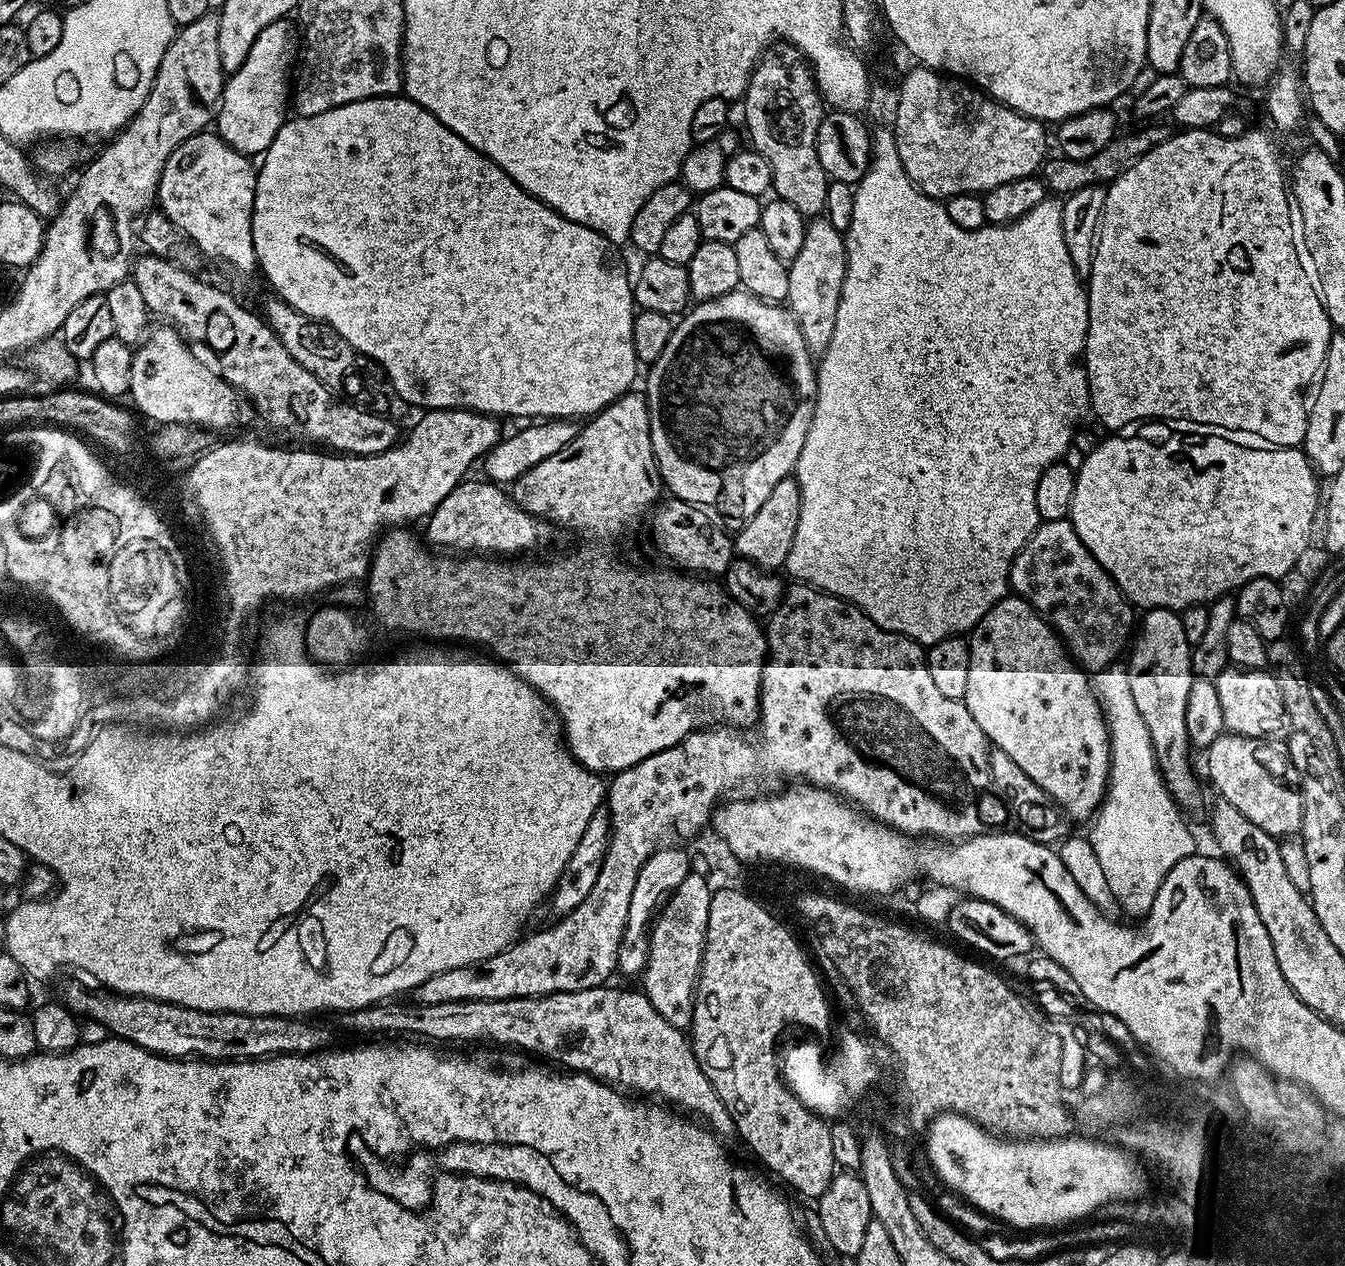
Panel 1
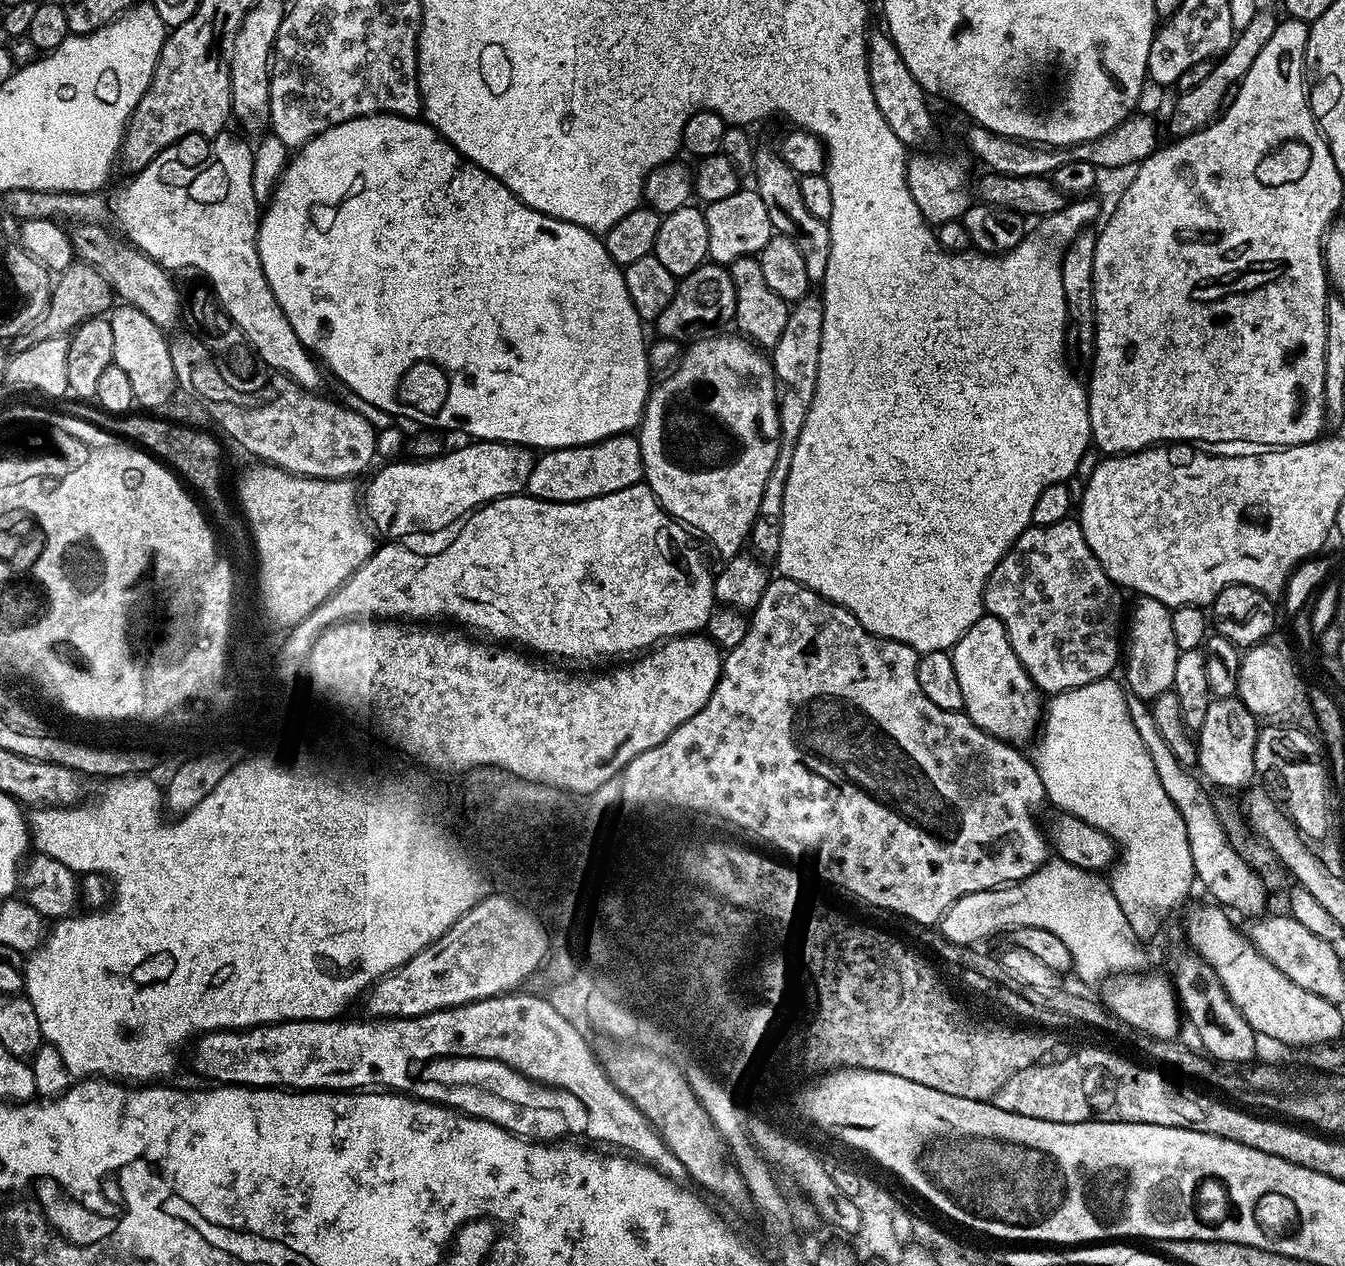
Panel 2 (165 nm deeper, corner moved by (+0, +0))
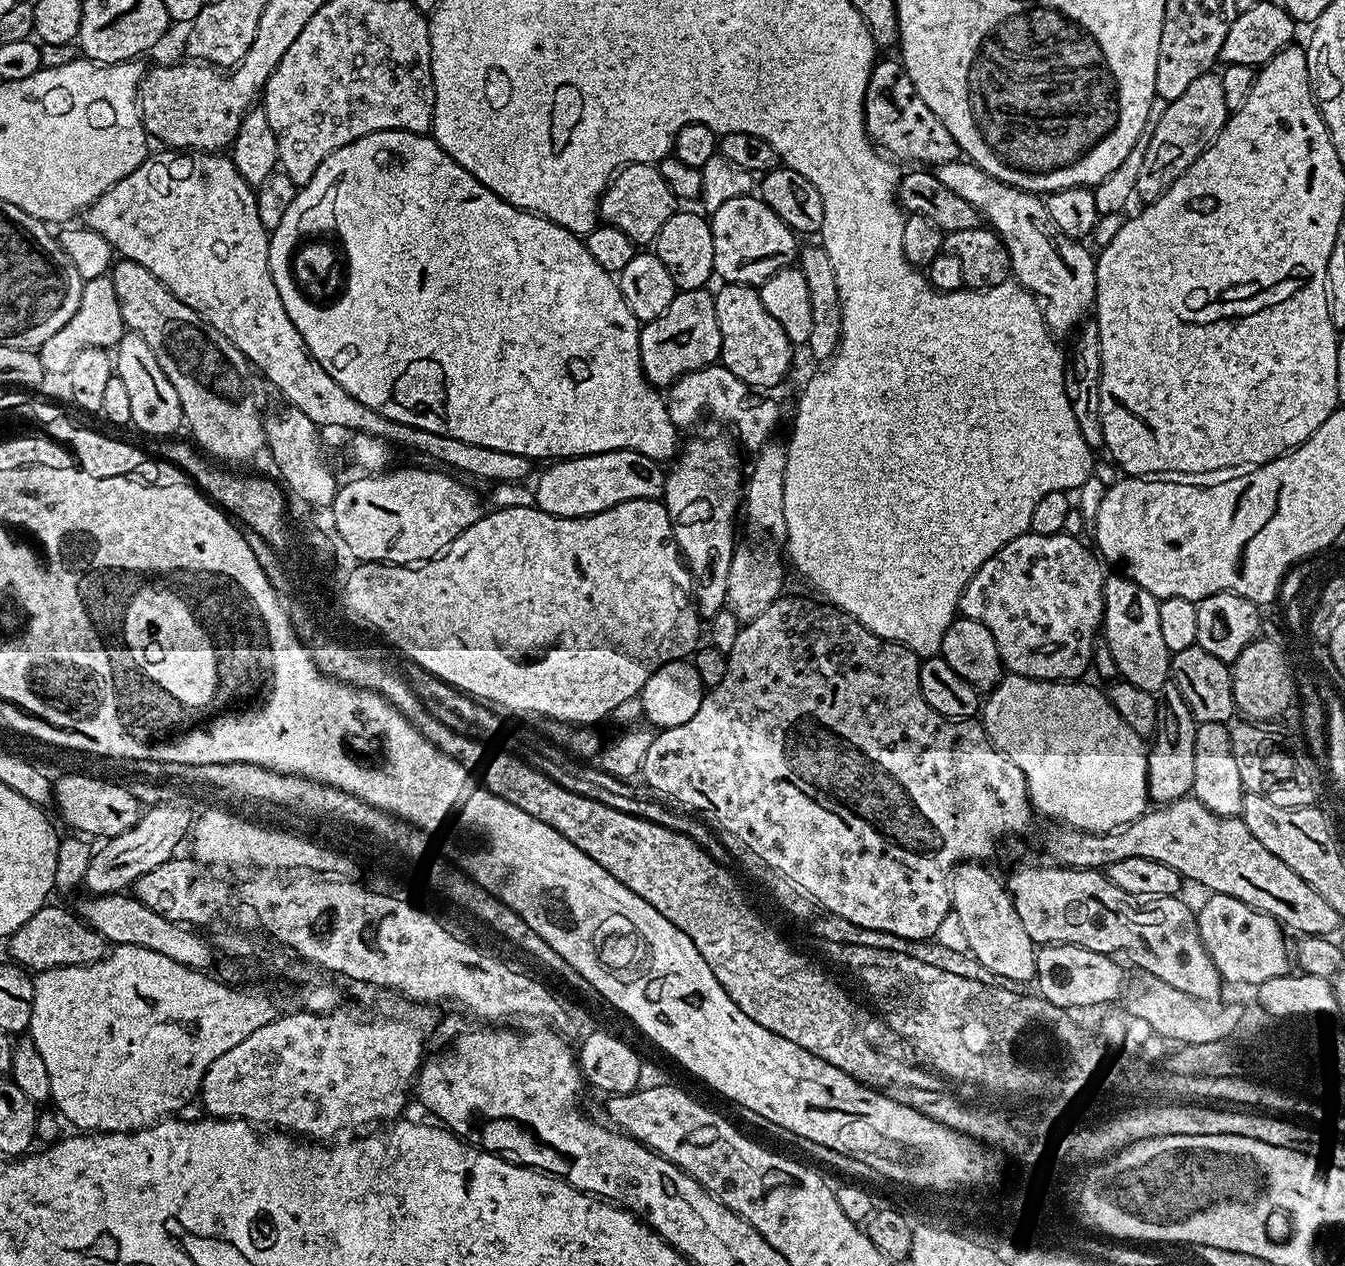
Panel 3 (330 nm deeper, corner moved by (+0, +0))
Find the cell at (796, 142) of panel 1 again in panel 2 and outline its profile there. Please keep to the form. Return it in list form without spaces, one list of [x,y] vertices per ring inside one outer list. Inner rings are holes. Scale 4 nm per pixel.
[[[764,148],[755,153],[754,156],[754,173],[756,172],[756,191],[762,198],[762,202],[766,202],[766,214],[770,214],[770,222],[773,229],[779,235],[790,238],[790,242],[794,242],[794,246],[798,246],[798,251],[802,253],[802,259],[806,262],[806,274],[809,281],[823,281],[826,274],[826,262],[830,262],[830,230],[827,223],[818,218],[814,218],[814,214],[810,214],[810,210],[806,210],[806,202],[802,202],[802,190],[800,189],[800,177],[796,175],[794,170],[790,170],[790,166],[786,162],[782,162],[779,151]]]

